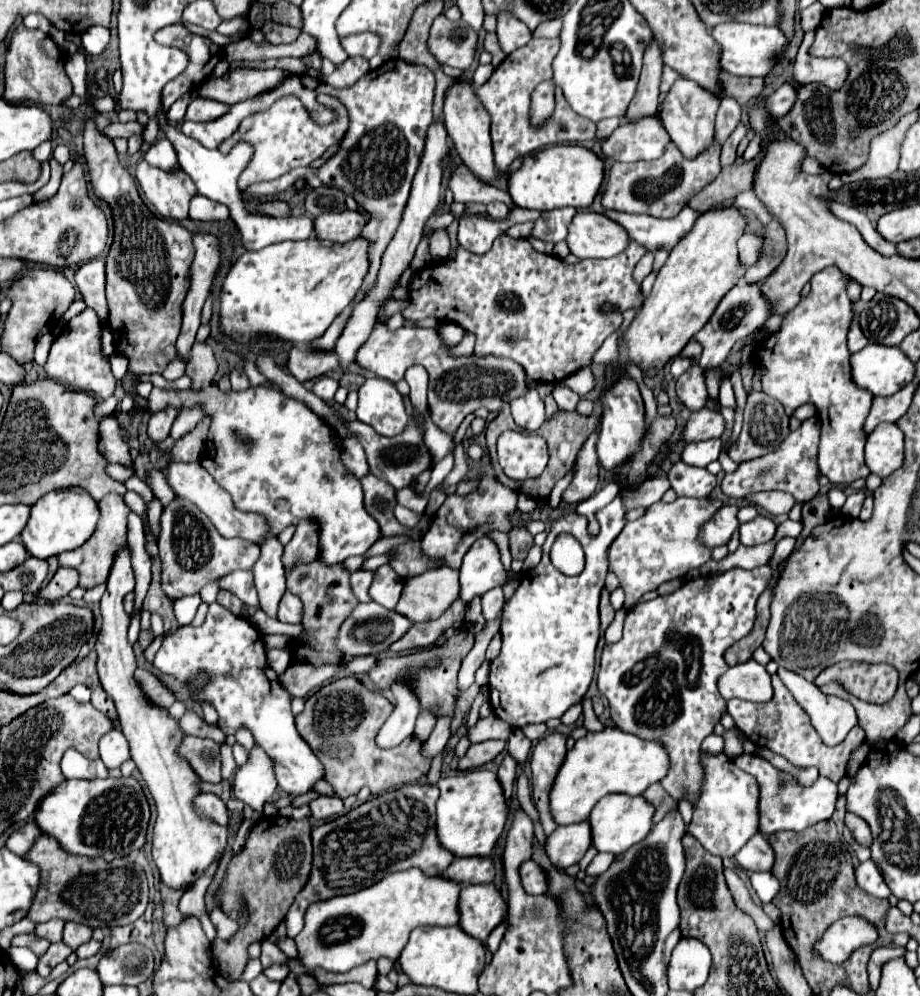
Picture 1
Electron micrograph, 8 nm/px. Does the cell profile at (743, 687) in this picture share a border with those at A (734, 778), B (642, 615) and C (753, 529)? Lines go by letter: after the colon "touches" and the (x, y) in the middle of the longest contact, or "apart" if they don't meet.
A: apart
B: touches (717, 686)
C: apart

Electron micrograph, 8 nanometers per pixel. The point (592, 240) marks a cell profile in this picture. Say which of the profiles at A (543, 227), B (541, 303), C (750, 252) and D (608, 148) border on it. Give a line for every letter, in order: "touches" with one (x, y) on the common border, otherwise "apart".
A: touches (569, 225)
B: touches (608, 257)
C: apart
D: apart

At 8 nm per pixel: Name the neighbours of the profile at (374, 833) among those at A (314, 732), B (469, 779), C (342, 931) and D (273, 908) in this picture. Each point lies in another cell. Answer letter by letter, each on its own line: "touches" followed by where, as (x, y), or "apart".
A: touches (397, 786)
B: touches (436, 825)
C: touches (364, 888)
D: touches (309, 874)

